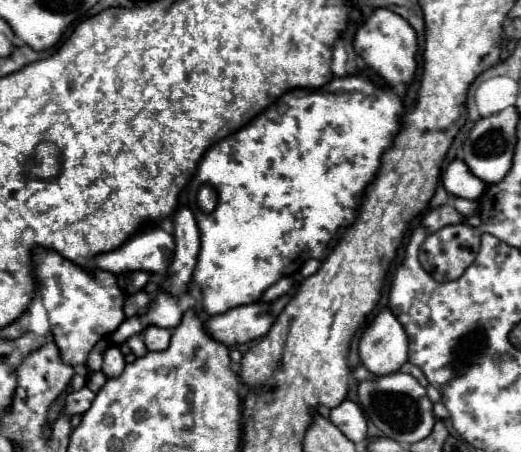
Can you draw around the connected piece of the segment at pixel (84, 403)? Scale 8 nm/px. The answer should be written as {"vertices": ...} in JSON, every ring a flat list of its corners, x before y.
{"vertices":[[83,386,81,390,71,392,67,396,67,400,65,400,65,412,71,414,71,416,73,414,83,414,85,410,89,410,93,398,95,398,95,392,91,392,87,386]]}

